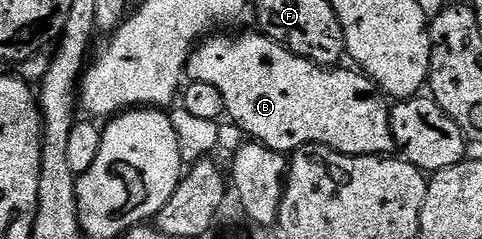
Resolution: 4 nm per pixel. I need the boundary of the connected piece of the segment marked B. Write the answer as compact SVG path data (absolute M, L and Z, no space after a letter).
M255 33L240 34L236 39L213 37L201 41L188 57L186 71L191 81L210 84L222 92L227 117L232 117L237 128L248 134L244 136L281 152L295 152L301 146L328 146L339 154L388 156L396 150L396 141L392 138L390 128L389 103L367 74L345 68L319 66L290 52L267 34Z

